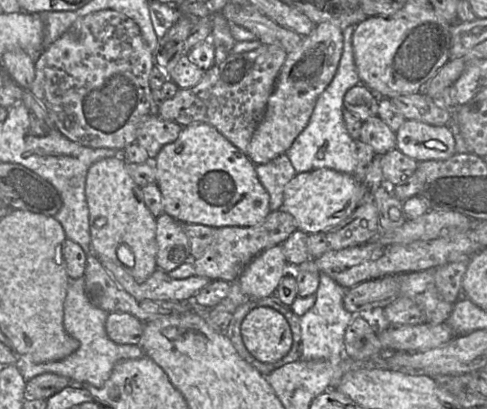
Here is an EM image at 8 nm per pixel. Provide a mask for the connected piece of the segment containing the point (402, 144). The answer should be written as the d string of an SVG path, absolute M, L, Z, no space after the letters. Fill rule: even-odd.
M405 120L396 135L396 148L418 163L427 160L445 160L456 154L455 139L448 126L434 126L416 120ZM438 140L447 148L438 151L429 148L429 142Z

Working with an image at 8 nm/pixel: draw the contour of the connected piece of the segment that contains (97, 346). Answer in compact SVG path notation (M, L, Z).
M84 278L70 279L63 305L63 326L67 334L79 341L79 348L66 358L46 363L34 363L27 357L18 356L15 363L25 381L43 374L53 373L71 379L81 385L101 388L110 376L114 366L122 360L140 359L145 356L139 345L117 344L106 333L105 322L108 313L93 306L84 290Z

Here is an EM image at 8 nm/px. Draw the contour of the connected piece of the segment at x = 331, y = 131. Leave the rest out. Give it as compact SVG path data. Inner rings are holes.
M350 25L342 30L343 51L337 72L327 88L320 94L306 128L297 136L285 155L291 161L297 173L308 172L319 168L329 168L346 174L354 174L357 166L357 149L343 120L344 96L353 86L360 83L354 63L352 39L355 26Z

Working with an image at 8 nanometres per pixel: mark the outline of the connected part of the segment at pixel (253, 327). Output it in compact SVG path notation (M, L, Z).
M256 307L243 319L241 337L248 352L263 363L276 363L290 351L292 331L286 318L268 307Z

